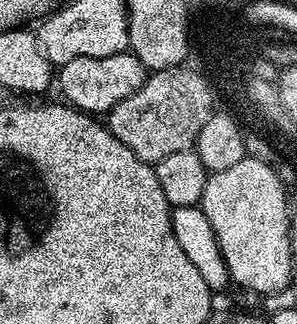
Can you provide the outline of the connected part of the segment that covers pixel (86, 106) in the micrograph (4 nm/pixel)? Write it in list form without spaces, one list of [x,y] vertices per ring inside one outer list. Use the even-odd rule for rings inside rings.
[[[131,51],[110,54],[106,58],[70,58],[70,62],[59,65],[58,88],[65,101],[81,112],[106,114],[122,98],[130,98],[144,85],[146,69],[144,63]]]

